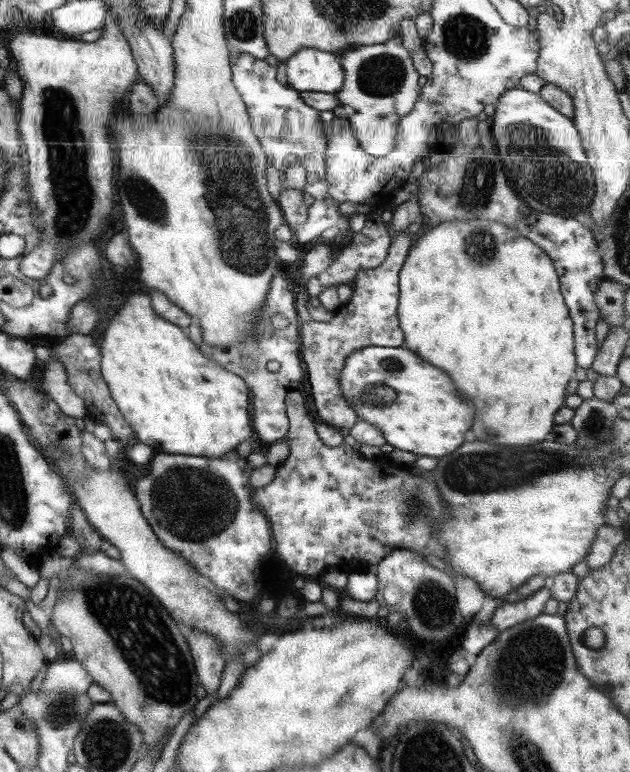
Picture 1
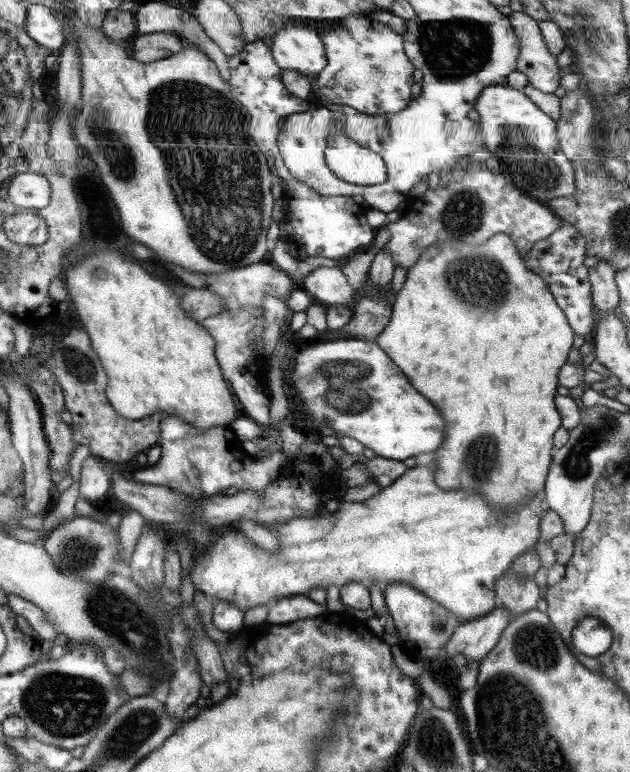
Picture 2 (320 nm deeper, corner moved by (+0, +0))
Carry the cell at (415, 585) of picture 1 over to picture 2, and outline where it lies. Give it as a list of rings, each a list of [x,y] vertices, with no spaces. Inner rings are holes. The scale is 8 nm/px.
[[[405,582],[388,584],[383,587],[383,596],[385,597],[386,608],[392,616],[398,640],[407,647],[410,642],[418,648],[418,652],[424,658],[434,658],[442,652],[445,645],[449,645],[452,633],[462,623],[451,612],[442,608],[437,602],[428,598],[422,591],[418,592],[413,586]]]

